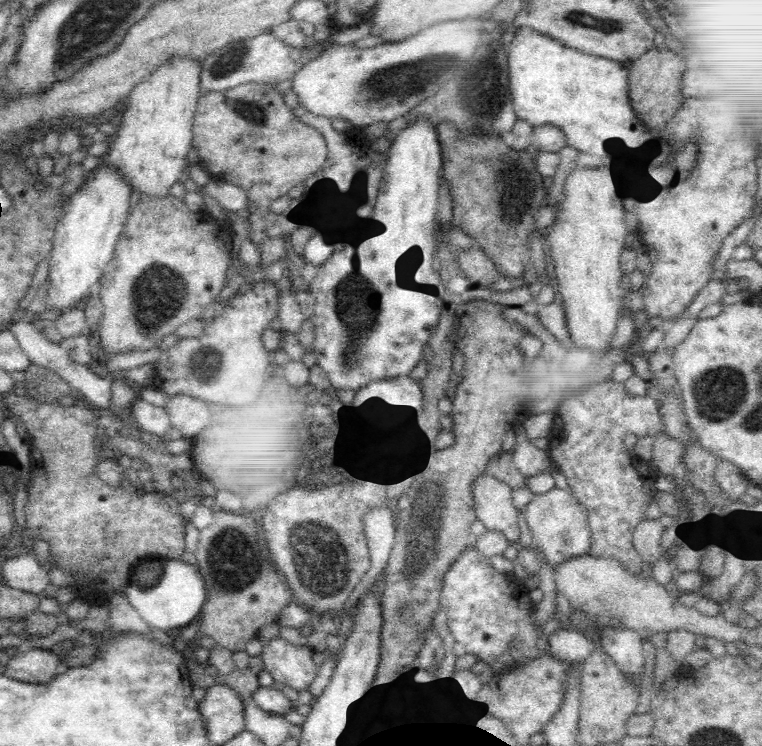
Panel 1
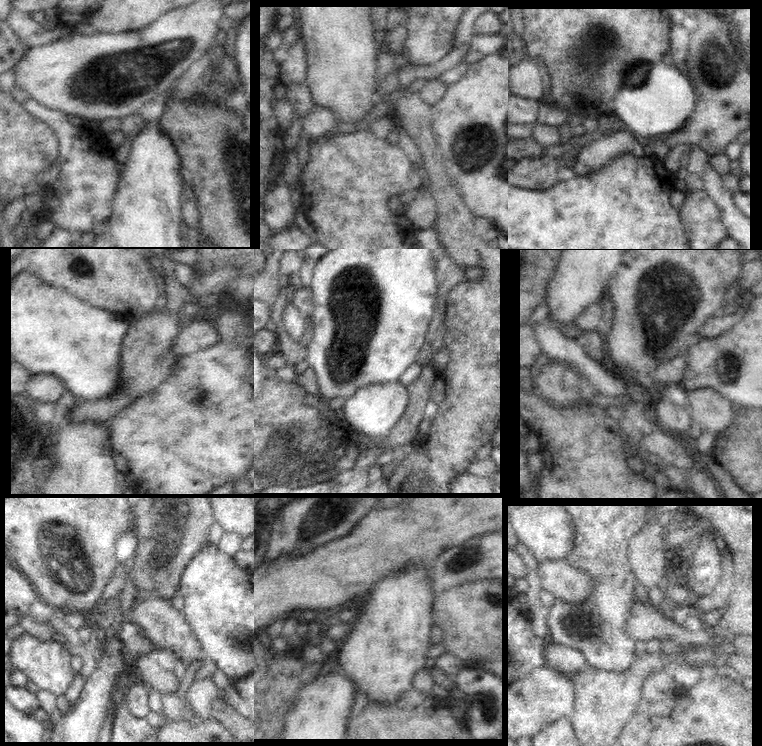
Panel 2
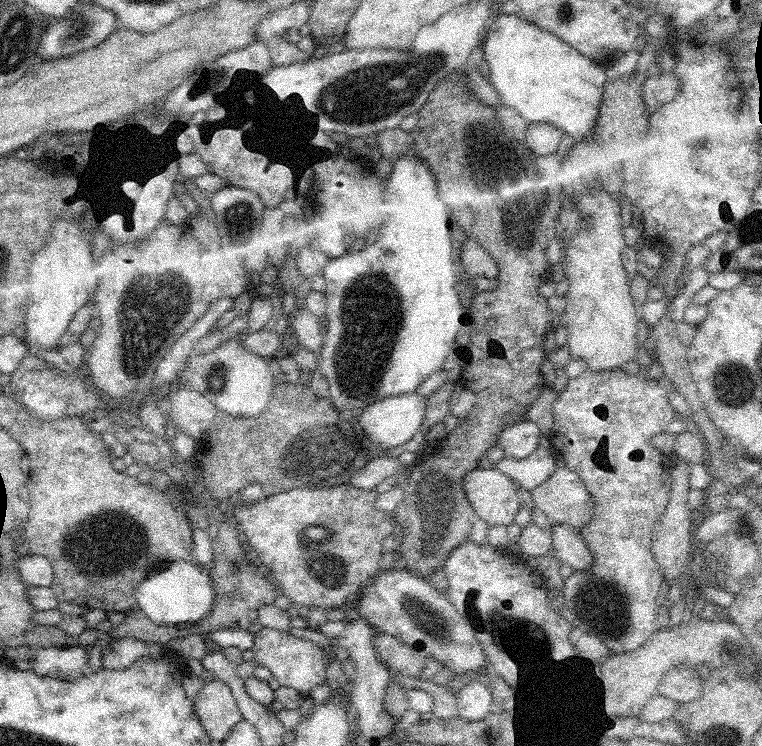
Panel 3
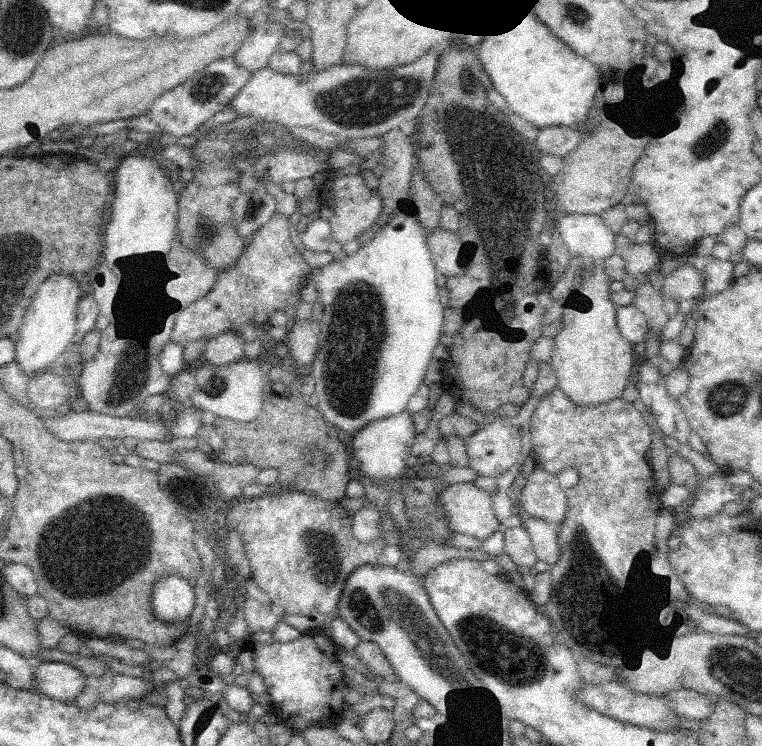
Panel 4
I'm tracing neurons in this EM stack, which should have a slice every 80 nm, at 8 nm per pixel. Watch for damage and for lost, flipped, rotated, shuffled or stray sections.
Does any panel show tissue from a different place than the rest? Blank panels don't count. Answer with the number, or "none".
none

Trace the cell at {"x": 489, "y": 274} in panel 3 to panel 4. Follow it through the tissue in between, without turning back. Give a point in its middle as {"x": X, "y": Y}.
{"x": 450, "y": 258}

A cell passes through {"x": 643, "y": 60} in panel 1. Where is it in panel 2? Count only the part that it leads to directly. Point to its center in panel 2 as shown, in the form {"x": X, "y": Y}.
{"x": 148, "y": 362}

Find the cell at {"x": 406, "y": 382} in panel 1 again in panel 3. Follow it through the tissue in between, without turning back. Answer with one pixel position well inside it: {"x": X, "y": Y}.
{"x": 394, "y": 422}

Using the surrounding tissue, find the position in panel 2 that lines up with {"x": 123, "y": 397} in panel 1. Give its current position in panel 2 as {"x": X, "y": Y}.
{"x": 643, "y": 395}

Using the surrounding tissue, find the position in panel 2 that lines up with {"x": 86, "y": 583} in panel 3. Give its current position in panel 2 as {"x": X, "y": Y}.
{"x": 570, "y": 93}

